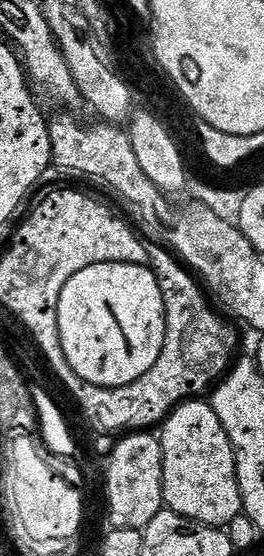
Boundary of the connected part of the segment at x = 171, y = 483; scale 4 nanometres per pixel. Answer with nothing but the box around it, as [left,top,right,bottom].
[162,399,243,527]

